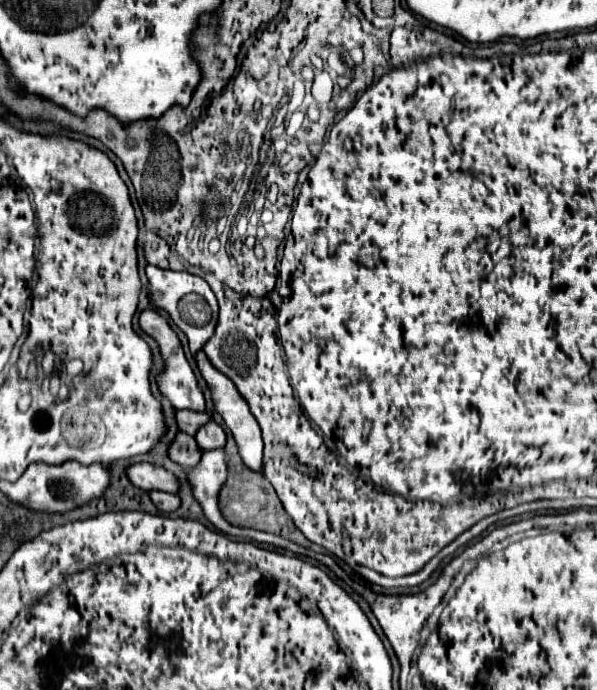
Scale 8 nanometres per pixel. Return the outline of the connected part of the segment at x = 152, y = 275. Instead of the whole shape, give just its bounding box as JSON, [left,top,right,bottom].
[146,265,218,355]

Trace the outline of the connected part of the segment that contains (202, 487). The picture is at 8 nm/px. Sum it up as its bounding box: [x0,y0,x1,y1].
[188,449,276,547]

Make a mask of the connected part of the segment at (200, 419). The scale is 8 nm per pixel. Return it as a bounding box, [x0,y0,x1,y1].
[176,411,210,435]

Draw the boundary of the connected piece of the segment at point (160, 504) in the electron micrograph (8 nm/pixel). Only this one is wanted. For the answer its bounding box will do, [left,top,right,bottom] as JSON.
[150,491,180,513]

